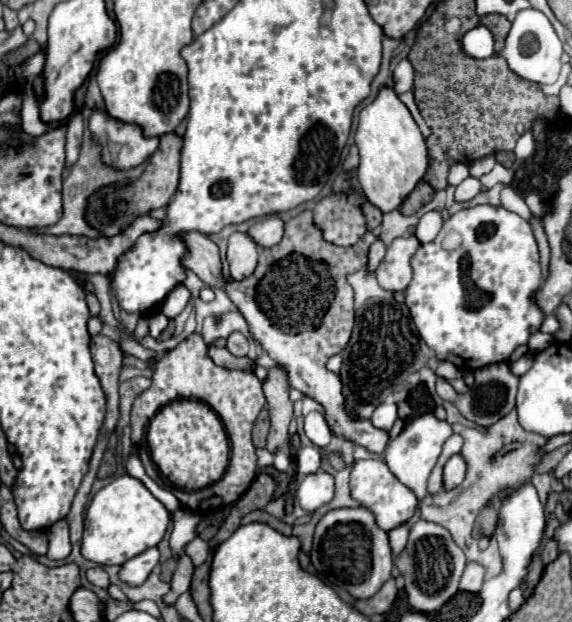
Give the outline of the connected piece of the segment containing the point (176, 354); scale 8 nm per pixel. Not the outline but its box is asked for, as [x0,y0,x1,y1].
[131,335,265,511]

